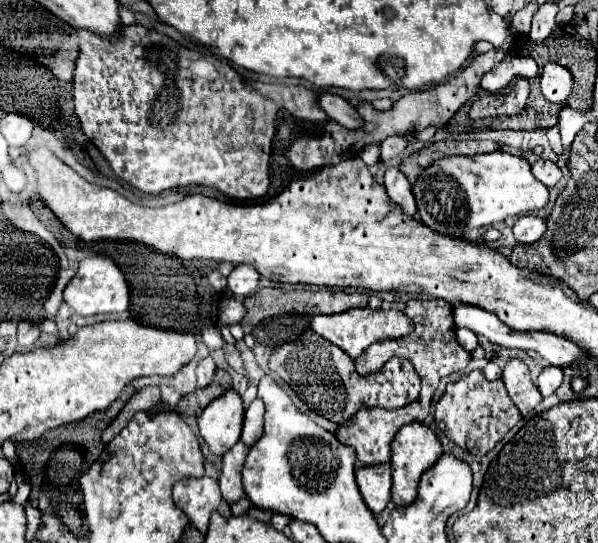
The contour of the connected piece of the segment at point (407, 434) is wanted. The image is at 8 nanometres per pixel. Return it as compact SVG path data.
M422 422L404 424L398 430L398 436L392 442L392 502L396 506L408 506L412 500L416 500L416 490L420 476L426 472L426 468L432 468L432 464L442 456L442 444L436 438L436 434Z

